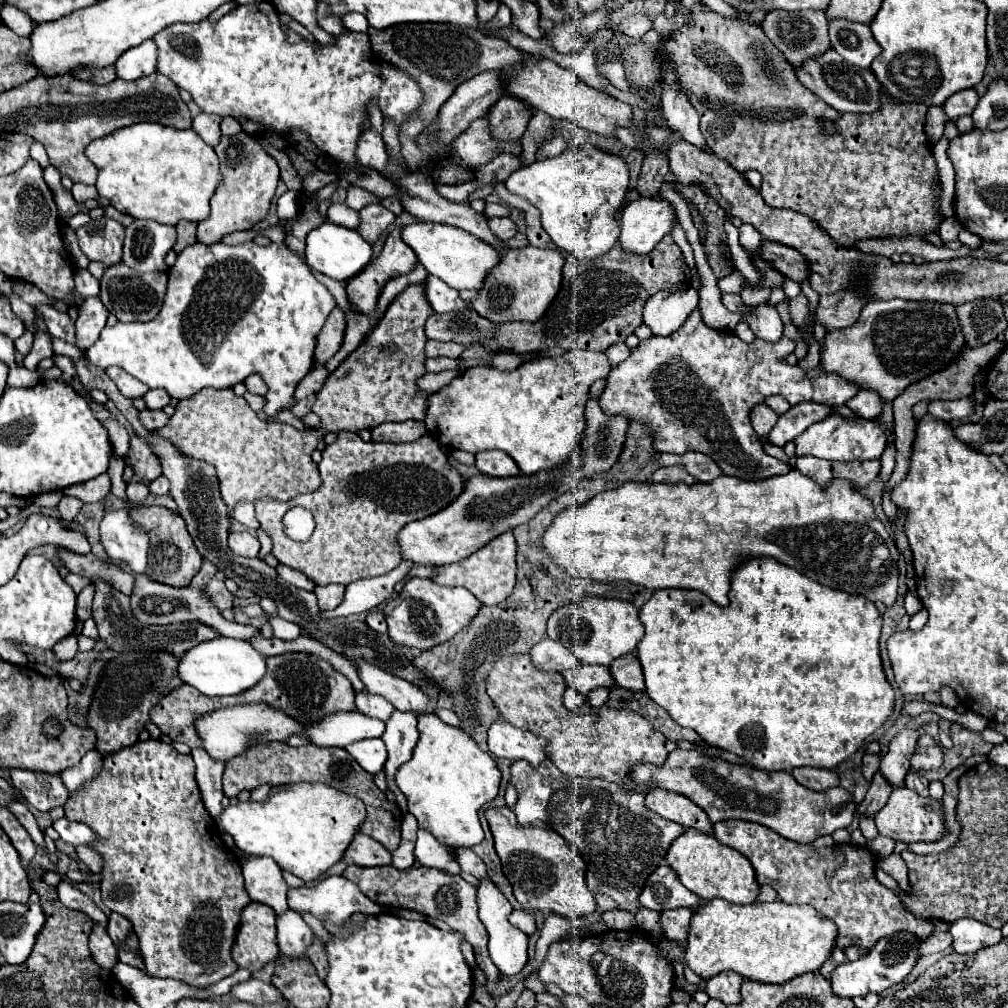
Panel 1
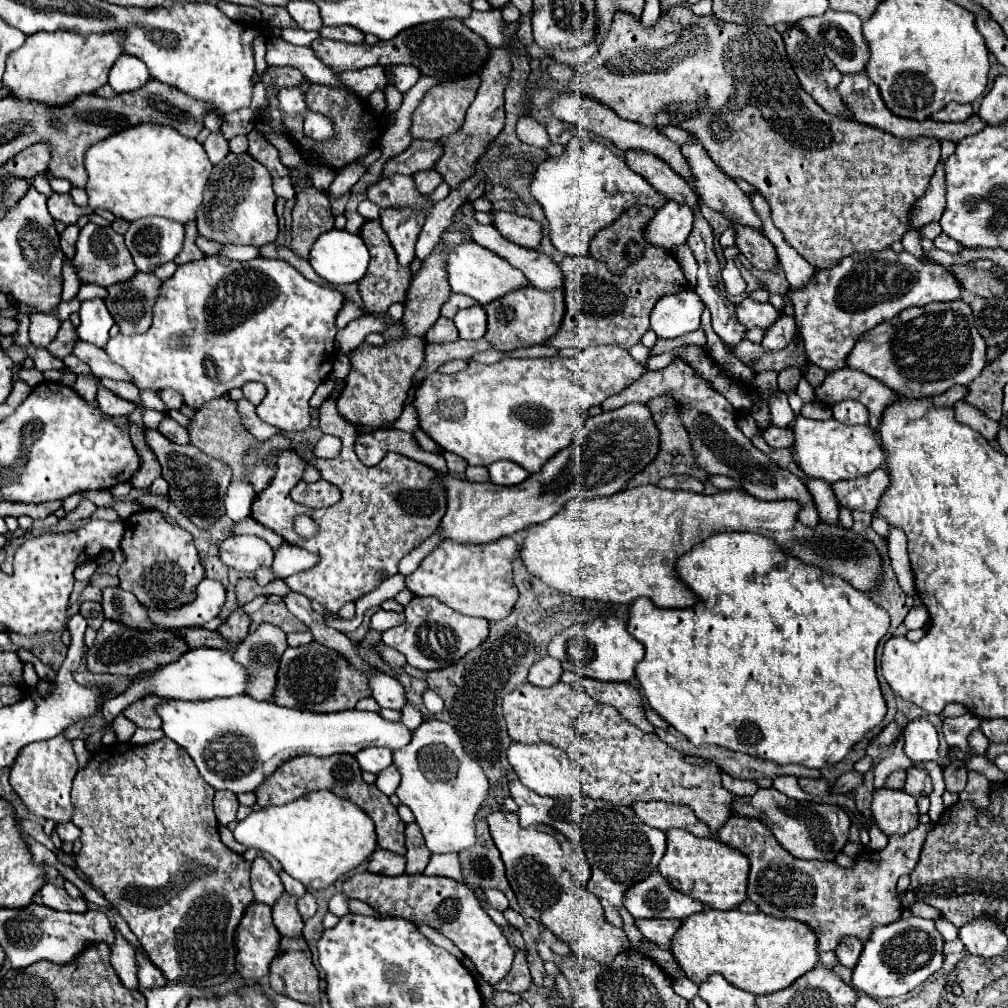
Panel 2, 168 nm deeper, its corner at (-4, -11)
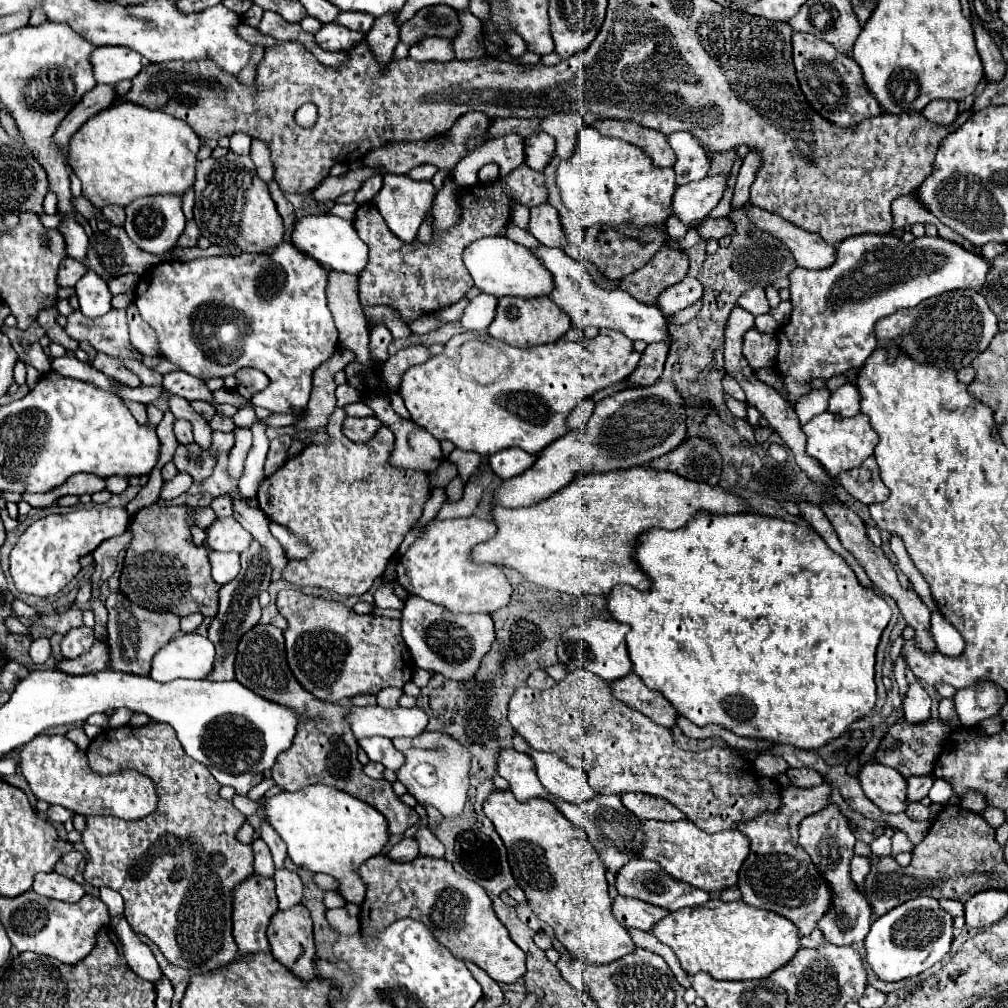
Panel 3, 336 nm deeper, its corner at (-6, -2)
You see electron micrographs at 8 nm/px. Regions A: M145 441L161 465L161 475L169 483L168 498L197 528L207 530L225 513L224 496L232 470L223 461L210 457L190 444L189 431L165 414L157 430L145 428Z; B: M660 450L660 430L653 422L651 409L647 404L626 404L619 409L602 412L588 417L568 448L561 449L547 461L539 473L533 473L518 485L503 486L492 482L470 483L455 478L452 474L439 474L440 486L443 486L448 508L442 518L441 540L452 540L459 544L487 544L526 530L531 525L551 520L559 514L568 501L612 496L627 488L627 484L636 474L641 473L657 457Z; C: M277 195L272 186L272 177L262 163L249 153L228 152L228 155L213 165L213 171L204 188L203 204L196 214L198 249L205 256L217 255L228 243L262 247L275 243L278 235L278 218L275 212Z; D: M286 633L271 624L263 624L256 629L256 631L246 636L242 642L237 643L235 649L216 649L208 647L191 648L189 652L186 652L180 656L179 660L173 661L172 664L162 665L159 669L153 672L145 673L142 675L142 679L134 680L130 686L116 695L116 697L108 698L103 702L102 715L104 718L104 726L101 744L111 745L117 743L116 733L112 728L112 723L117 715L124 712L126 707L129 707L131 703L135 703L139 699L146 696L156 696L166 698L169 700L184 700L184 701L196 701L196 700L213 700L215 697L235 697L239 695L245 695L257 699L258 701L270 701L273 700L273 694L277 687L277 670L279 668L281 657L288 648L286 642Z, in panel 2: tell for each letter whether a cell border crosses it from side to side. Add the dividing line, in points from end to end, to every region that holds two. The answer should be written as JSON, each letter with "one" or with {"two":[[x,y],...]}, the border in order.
{"A":{"two":[[157,430],[177,444],[189,444]]},"B":"one","C":{"two":[[198,236],[204,236],[223,245]]},"D":{"two":[[232,649],[234,659],[247,671],[249,678],[246,684],[247,693]]}}

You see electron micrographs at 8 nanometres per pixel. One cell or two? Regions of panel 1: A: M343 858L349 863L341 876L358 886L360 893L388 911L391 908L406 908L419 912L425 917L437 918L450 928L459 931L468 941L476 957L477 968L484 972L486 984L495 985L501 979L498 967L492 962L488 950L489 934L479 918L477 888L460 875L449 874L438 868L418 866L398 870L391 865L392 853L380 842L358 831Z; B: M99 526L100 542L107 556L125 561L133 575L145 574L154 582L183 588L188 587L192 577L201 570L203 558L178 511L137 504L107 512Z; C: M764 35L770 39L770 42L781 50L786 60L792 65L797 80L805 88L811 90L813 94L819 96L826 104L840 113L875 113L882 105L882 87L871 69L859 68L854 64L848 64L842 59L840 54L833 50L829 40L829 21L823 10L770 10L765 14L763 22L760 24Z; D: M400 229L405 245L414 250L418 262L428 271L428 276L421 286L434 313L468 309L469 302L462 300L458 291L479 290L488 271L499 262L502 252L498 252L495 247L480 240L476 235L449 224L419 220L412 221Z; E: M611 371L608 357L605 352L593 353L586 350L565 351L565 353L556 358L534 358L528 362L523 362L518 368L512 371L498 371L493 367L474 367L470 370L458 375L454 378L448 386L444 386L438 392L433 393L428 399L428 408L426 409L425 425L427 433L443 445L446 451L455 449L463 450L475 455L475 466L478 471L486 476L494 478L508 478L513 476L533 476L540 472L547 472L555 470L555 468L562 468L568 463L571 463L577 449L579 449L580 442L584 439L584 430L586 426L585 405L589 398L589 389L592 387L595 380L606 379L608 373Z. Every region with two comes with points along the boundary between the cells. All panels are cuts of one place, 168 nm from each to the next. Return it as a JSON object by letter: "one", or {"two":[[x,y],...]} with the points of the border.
{"A":{"two":[[349,864],[366,867],[390,864]]},"B":{"two":[[129,509],[128,512],[131,519],[142,527],[149,537],[145,573]]},"C":{"two":[[830,48],[818,56],[809,56],[800,65],[792,65]]},"D":{"two":[[428,275],[431,274],[439,277],[457,291]]},"E":{"two":[[474,454],[477,451],[490,448],[502,449],[511,457],[521,474]]}}

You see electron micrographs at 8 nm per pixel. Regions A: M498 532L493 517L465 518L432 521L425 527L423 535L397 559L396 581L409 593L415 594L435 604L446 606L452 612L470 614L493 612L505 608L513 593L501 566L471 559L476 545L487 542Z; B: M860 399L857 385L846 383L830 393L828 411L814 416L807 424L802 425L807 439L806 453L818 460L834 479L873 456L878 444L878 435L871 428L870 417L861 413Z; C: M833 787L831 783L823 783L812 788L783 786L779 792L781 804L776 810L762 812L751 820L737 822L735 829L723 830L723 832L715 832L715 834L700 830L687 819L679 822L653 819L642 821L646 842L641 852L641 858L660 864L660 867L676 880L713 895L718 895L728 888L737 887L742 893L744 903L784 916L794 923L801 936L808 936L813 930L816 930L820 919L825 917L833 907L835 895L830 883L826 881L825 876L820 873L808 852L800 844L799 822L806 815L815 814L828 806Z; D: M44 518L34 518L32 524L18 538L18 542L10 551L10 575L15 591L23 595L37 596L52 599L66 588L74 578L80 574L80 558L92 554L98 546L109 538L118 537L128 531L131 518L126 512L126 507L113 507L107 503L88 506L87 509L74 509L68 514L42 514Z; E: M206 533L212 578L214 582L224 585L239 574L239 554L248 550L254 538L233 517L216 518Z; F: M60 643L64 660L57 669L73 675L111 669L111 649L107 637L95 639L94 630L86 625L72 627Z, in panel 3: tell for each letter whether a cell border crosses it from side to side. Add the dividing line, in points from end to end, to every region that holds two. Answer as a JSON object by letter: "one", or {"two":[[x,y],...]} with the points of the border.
{"A":"one","B":{"two":[[828,411],[840,416],[852,416],[861,413]]},"C":{"two":[[734,829],[738,829],[746,837],[750,847],[749,854],[738,870],[737,886]]},"D":"one","E":{"two":[[210,550],[234,551],[238,554]]},"F":{"two":[[95,639],[88,650],[72,659],[64,659]]}}

